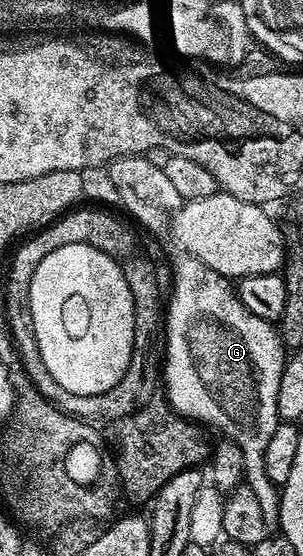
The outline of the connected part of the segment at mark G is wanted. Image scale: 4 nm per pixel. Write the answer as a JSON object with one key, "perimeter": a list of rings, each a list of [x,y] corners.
{"perimeter":[[[179,255],[175,261],[175,278],[171,281],[171,298],[165,301],[165,363],[166,359],[167,366],[164,364],[161,369],[162,384],[167,384],[166,404],[187,420],[223,433],[219,435],[240,449],[245,483],[253,495],[257,495],[267,526],[278,526],[280,490],[265,471],[265,447],[269,447],[269,439],[273,439],[273,431],[277,431],[281,423],[277,411],[277,391],[281,387],[285,346],[278,328],[249,312],[239,302],[228,278],[205,267],[205,263],[195,257]]]}

